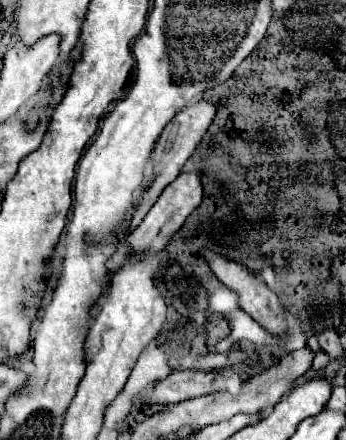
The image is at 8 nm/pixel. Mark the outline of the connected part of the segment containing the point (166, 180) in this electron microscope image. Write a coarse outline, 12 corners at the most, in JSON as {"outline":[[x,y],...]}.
{"outline":[[216,102],[184,108],[156,144],[152,178],[132,230],[182,172],[216,116]]}

